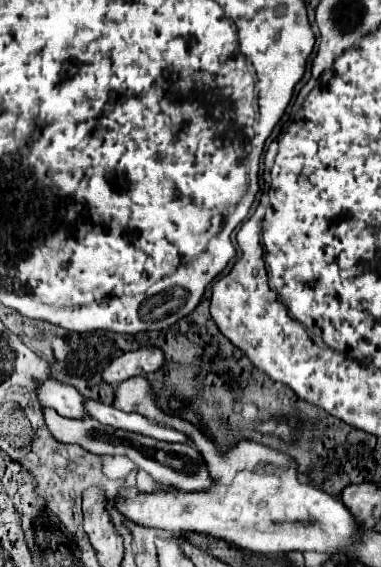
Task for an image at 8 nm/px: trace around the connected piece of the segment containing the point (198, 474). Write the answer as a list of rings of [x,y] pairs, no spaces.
[[[43,408],[43,418],[45,418],[45,424],[47,424],[49,432],[53,434],[53,438],[57,438],[57,442],[77,444],[77,446],[81,446],[81,448],[85,448],[93,454],[111,454],[111,456],[121,454],[121,456],[127,456],[137,464],[137,468],[145,470],[157,482],[177,486],[177,488],[187,490],[187,492],[207,490],[211,486],[209,470],[207,470],[203,458],[199,456],[199,452],[191,444],[159,442],[159,440],[143,436],[143,434],[133,434],[133,432],[127,432],[127,430],[115,430],[111,426],[99,424],[93,418],[65,418],[65,416],[59,416],[55,410],[49,410],[49,408]]]

